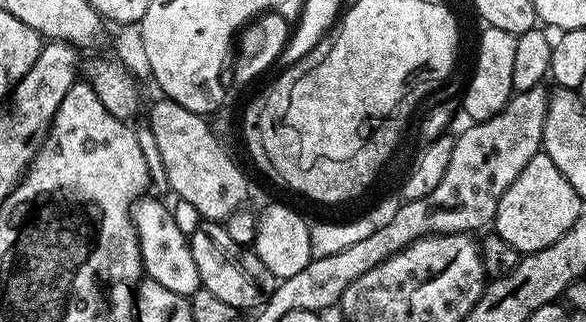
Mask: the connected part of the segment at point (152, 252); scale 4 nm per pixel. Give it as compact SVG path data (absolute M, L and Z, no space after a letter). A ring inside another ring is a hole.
M152 194L140 197L132 206L132 225L136 227L136 236L140 239L140 263L145 277L174 290L174 294L192 297L202 287L198 266L194 263L194 254L188 245L189 237L178 230L172 208L164 205Z

